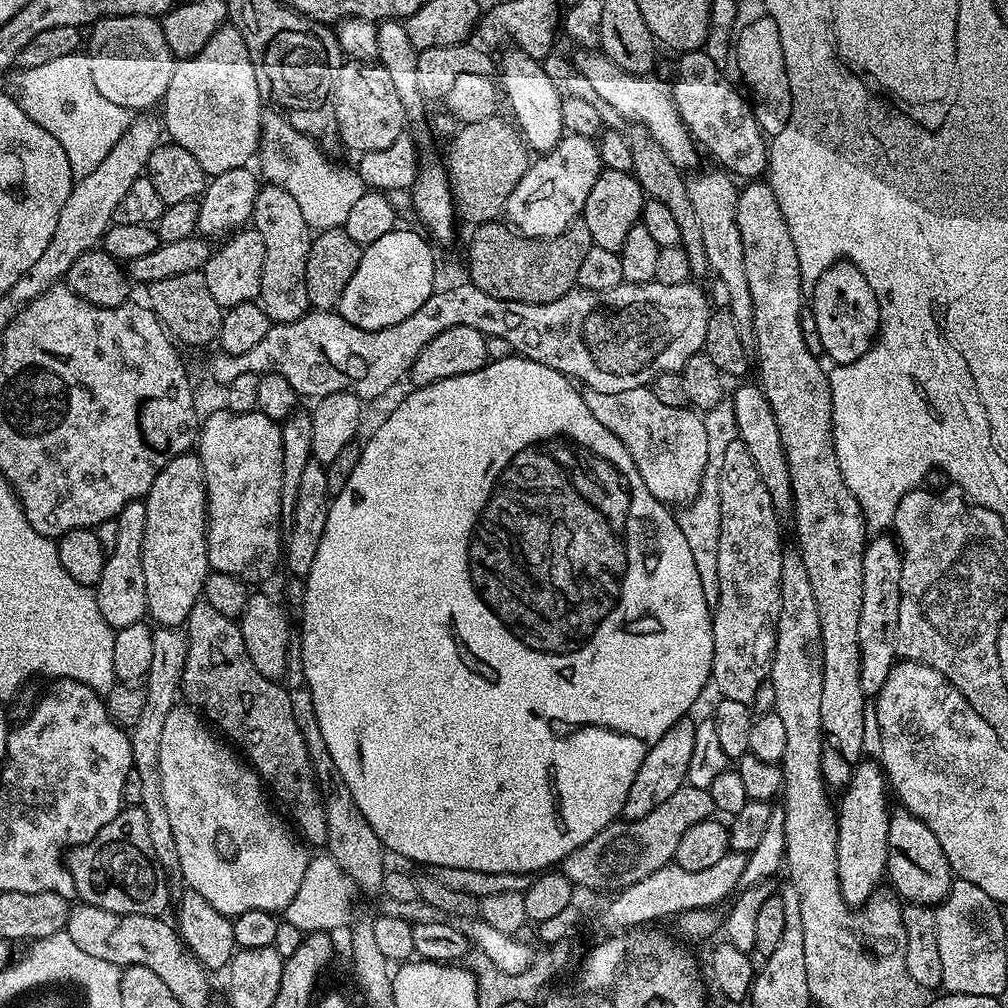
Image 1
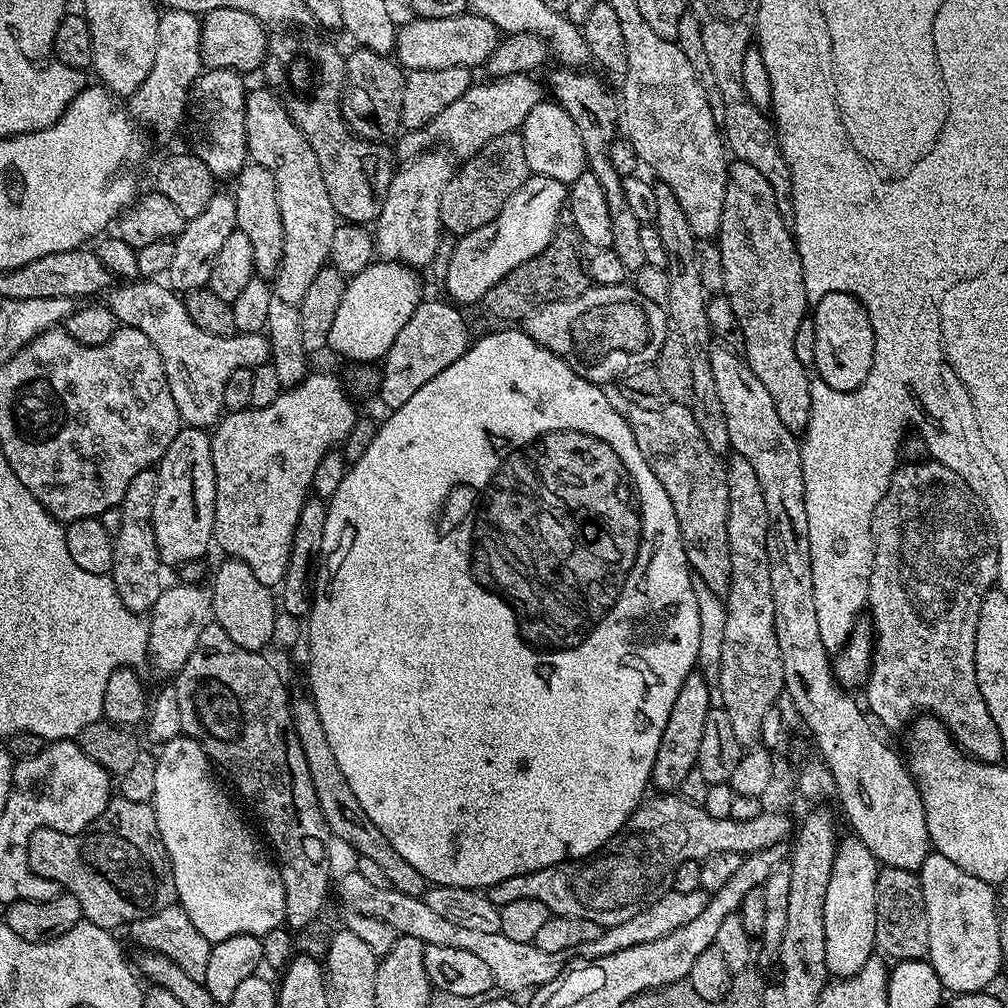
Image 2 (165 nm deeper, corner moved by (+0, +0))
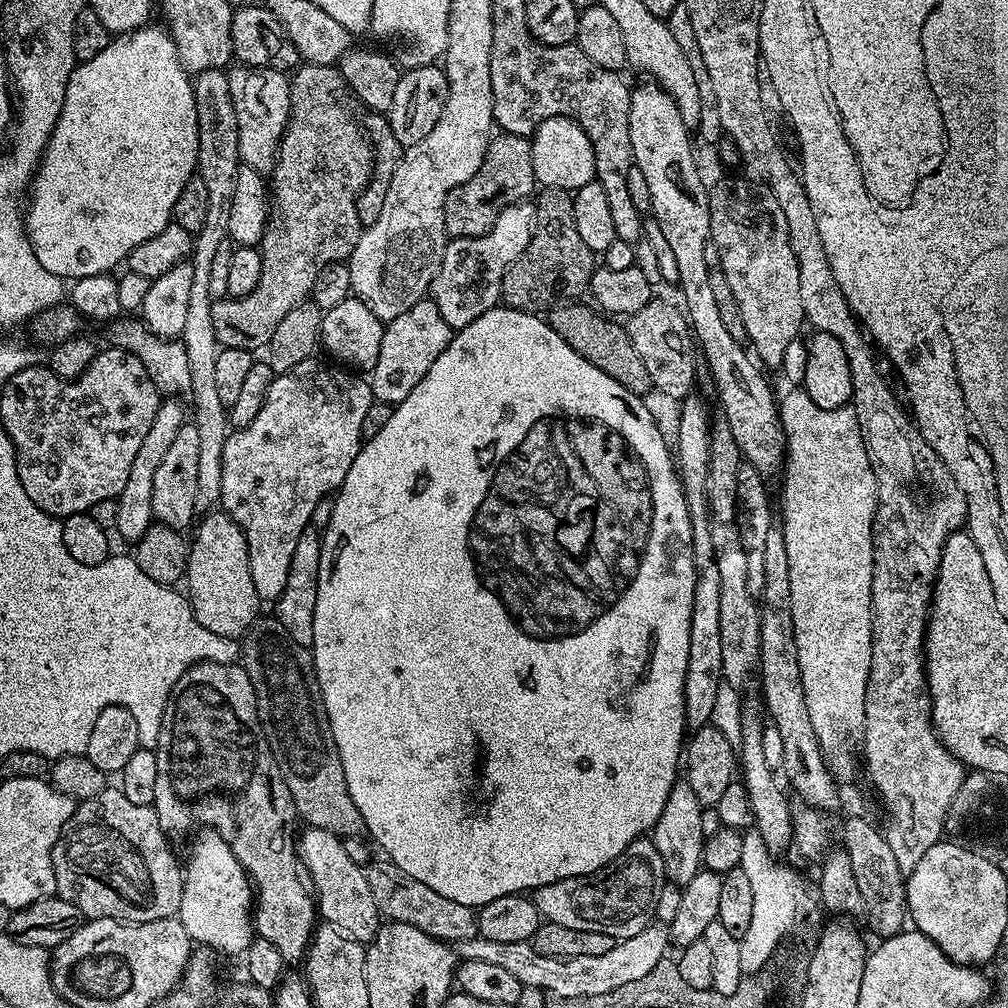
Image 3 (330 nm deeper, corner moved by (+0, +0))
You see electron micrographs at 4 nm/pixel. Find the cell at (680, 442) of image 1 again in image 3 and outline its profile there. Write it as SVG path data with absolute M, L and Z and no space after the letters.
M712 524L712 542L721 593L718 594L718 618L722 630L723 681L738 689L745 687L748 675L753 675L760 655L760 609L746 586L746 554L732 524Z

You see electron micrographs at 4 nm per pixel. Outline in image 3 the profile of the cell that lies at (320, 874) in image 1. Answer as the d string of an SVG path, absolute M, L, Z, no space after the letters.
M660 922L649 924L647 928L634 934L634 938L617 940L610 950L606 950L606 954L582 954L582 958L569 960L546 958L538 954L531 943L490 942L479 934L473 940L458 940L454 944L454 951L460 960L481 960L502 966L509 974L514 974L514 978L518 978L525 989L545 988L545 993L571 1000L610 994L610 990L618 990L618 986L626 986L626 982L635 982L637 978L650 974L650 970L654 970L654 966L665 959L667 952L664 951L667 948L670 948L670 932Z

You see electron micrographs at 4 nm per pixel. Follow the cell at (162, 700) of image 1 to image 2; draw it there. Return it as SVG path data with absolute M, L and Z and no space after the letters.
M177 583L178 586L163 587L154 606L148 613L147 650L149 665L162 674L180 672L194 647L198 635L209 623L212 611L212 592L207 585Z

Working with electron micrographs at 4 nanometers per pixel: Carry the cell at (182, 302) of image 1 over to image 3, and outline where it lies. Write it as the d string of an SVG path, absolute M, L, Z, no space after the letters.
M307 62L301 63L294 75L290 80L292 116L288 119L276 167L270 176L274 199L270 204L264 237L258 245L262 258L262 278L258 278L258 286L254 286L250 294L212 301L210 319L214 322L214 334L217 342L225 348L257 350L267 346L274 330L278 330L278 322L282 322L282 318L286 318L294 306L305 303L311 297L312 287L322 269L328 264L347 261L354 246L358 246L362 231L356 198L372 178L374 157L372 143L364 132L363 123L358 116L356 120L355 114L348 109L349 97L346 95L344 77L340 75L339 67Z

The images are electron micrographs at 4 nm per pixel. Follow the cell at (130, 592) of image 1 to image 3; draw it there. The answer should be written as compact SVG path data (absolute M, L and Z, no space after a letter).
M161 399L158 414L150 426L146 438L142 438L142 446L138 450L134 463L130 466L130 474L126 478L126 486L122 486L122 494L116 497L118 502L118 522L115 531L120 532L124 540L140 541L146 530L154 522L154 474L158 466L162 466L162 458L166 458L166 450L174 443L178 430L186 423L186 408L179 404L179 399Z

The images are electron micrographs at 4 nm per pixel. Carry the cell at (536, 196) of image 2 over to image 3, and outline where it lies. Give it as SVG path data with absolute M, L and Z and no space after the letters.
M531 203L511 204L501 210L494 226L490 226L490 230L486 234L481 236L457 236L449 239L448 243L444 245L442 266L432 283L430 299L436 303L439 312L442 313L442 318L446 318L446 322L452 329L459 330L467 324L472 324L482 314L486 314L501 303L500 287L502 286L502 278L506 274L508 266L520 257L522 250L526 250L526 246L532 237L532 227L535 221L536 209Z

